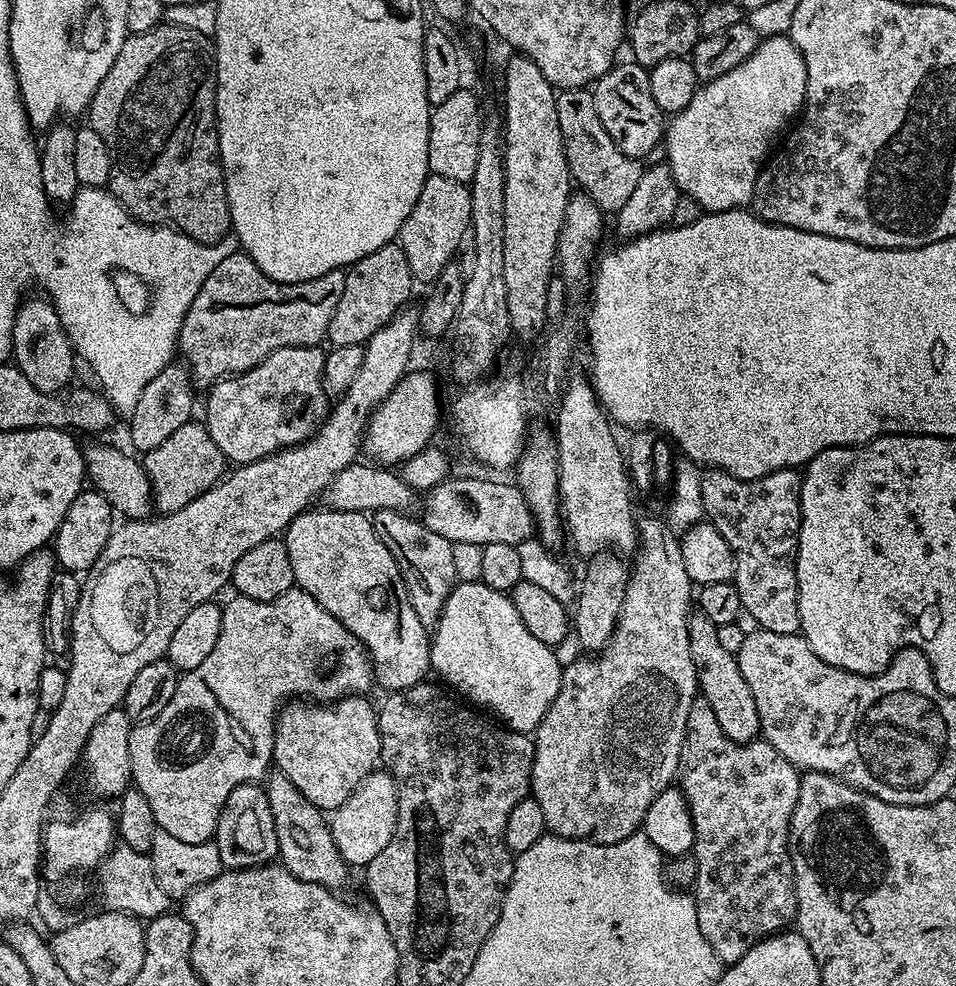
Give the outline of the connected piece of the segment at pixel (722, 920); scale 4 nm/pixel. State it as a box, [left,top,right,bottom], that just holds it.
[678,698,800,966]

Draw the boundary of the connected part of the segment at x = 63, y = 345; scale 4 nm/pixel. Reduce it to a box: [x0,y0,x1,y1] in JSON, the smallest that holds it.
[11,294,78,394]

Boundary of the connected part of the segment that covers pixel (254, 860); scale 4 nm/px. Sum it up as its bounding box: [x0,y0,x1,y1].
[214,783,279,869]

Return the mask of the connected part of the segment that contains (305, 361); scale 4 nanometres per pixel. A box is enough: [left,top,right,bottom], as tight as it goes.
[202,346,330,466]

